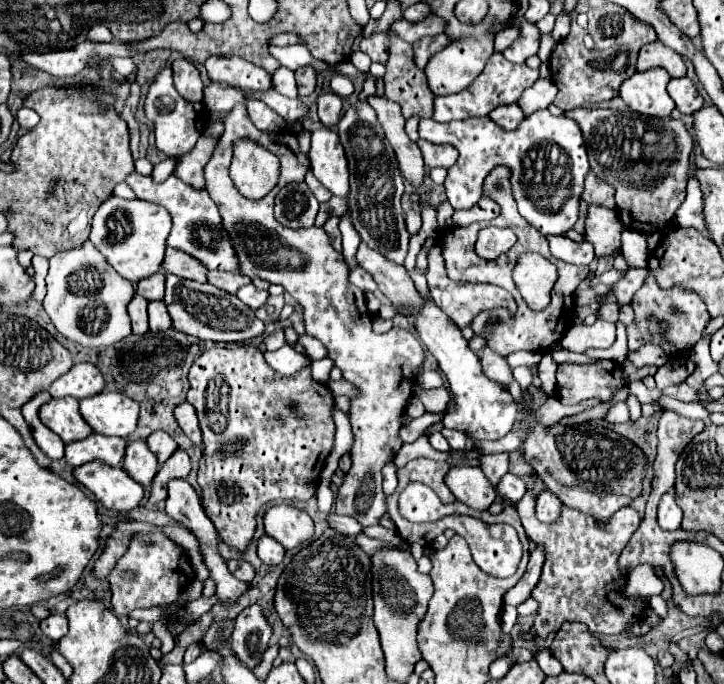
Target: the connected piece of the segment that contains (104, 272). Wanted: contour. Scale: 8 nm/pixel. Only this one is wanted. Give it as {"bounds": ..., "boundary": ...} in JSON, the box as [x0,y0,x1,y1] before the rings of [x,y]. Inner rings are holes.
{"bounds":[44,241,132,347],"boundary":[[[90,241],[78,249],[62,251],[50,257],[44,309],[54,327],[66,339],[82,347],[108,347],[132,333],[130,317],[126,311],[132,295],[132,283],[120,277],[114,267],[106,263],[106,259]]]}

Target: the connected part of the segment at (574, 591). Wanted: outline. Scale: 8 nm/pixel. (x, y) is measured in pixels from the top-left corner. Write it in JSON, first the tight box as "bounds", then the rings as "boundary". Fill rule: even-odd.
{"bounds":[516,491,648,637],"boundary":[[[526,491],[516,511],[524,525],[528,539],[536,547],[544,547],[544,567],[532,597],[540,603],[534,629],[538,637],[556,633],[564,621],[578,621],[588,625],[590,633],[618,635],[636,621],[642,619],[648,609],[648,599],[644,597],[624,597],[622,589],[626,585],[626,575],[616,567],[620,551],[630,541],[632,533],[640,525],[640,515],[632,507],[622,507],[612,515],[606,525],[594,523],[592,517],[566,507],[556,523],[540,523],[535,515],[536,498],[532,491]]]}

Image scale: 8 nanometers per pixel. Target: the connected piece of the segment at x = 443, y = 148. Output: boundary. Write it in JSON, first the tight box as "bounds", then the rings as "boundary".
{"bounds":[418,139,458,173],"boundary":[[[424,139],[418,141],[418,147],[424,157],[426,171],[430,173],[434,167],[452,167],[458,159],[458,151],[452,145],[434,145]]]}

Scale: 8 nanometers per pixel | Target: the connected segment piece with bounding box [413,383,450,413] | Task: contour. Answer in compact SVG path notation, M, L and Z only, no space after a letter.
M415 383L413 389L415 396L422 401L427 412L438 413L443 411L450 401L450 394L444 387L419 390L417 383Z

